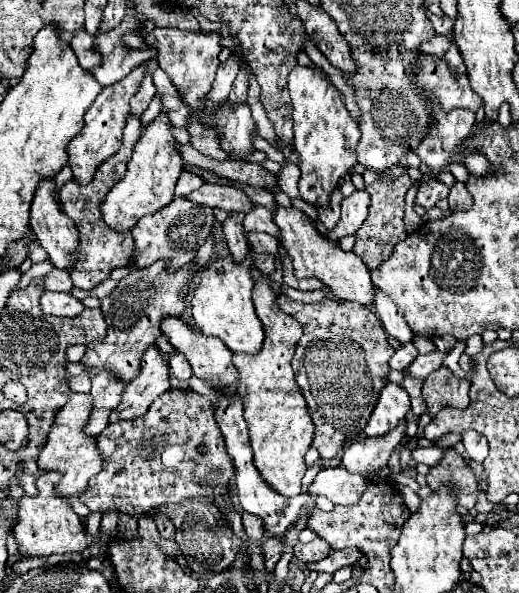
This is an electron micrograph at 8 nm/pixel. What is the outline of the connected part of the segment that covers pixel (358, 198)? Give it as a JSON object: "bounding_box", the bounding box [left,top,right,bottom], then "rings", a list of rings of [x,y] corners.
{"bounding_box":[326,190,370,240],"rings":[[[354,190],[348,198],[342,200],[342,216],[338,226],[326,234],[328,240],[340,240],[346,234],[354,234],[358,226],[366,220],[370,206],[370,194],[366,190]]]}

